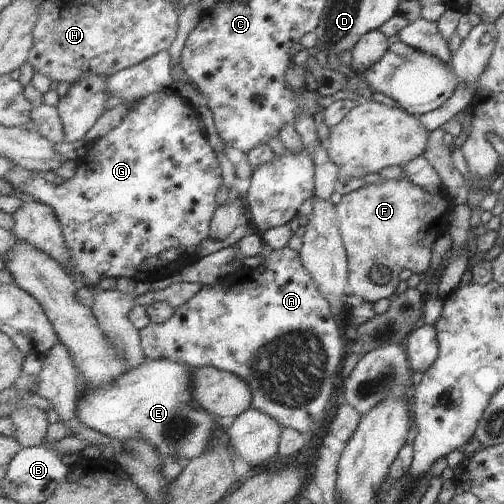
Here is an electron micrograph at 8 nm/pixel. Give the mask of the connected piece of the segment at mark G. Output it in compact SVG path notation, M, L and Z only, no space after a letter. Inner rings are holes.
M171 87L160 90L159 92L150 94L144 98L144 101L137 106L129 107L129 111L124 116L119 125L112 128L104 137L99 137L92 142L88 147L88 152L83 158L83 162L78 162L75 176L72 179L67 179L64 183L56 185L54 183L46 182L41 175L34 176L32 171L23 169L22 167L9 172L5 176L5 181L9 182L12 187L19 188L22 192L33 196L37 201L41 201L55 209L58 214L61 226L63 227L63 234L65 235L65 246L69 248L71 254L71 272L75 284L78 288L94 287L100 284L105 278L130 278L135 282L141 281L141 272L149 270L151 276L155 278L157 272L172 272L173 268L177 268L175 264L179 264L177 260L185 260L187 256L197 256L201 252L201 244L203 240L211 238L211 222L214 219L217 206L217 192L219 187L223 185L223 176L221 176L221 166L219 166L219 159L215 150L211 148L207 136L201 130L201 120L199 120L199 112L197 107L187 104L179 94L175 94L175 90ZM163 260L169 260L167 266L163 266L159 270L159 264Z

